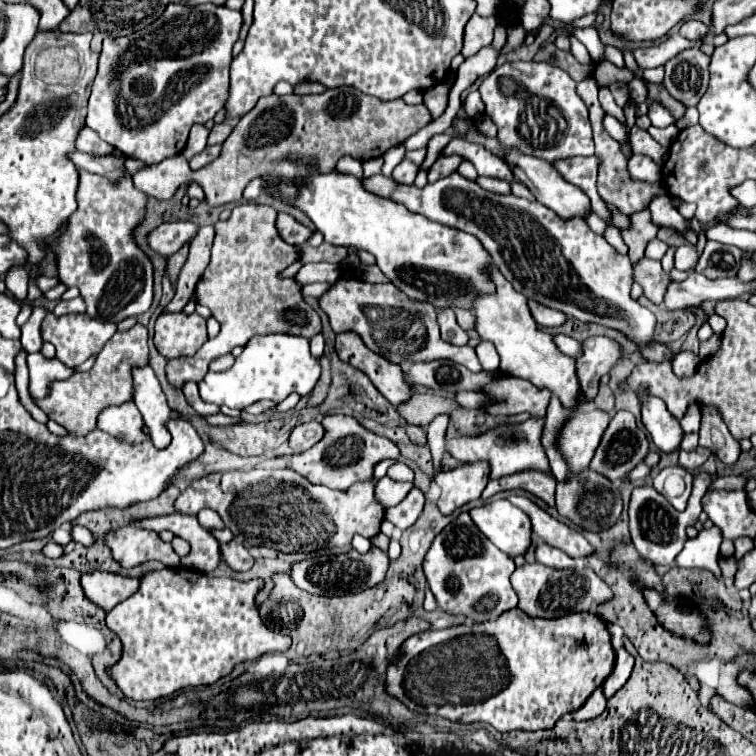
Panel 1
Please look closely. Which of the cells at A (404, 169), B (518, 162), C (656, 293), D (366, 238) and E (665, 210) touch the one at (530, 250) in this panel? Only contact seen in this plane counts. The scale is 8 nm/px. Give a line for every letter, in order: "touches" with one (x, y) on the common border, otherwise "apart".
A: touches (400, 184)
B: touches (556, 213)
C: touches (631, 272)
D: touches (430, 219)
E: apart

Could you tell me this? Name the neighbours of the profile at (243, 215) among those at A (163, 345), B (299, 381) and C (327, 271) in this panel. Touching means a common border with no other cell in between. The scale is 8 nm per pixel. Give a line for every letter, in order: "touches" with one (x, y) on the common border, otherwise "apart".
A: touches (189, 355)
B: touches (276, 333)
C: touches (296, 281)

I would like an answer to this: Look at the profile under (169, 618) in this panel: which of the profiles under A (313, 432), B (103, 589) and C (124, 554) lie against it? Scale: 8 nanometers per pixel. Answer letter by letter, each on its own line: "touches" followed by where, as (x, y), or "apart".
A: apart
B: touches (127, 597)
C: touches (172, 566)

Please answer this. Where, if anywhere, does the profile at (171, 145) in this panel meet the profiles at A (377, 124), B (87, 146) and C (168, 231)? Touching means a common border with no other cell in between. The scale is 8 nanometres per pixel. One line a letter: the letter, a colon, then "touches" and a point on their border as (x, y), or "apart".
A: touches (162, 160)
B: touches (100, 136)
C: apart

